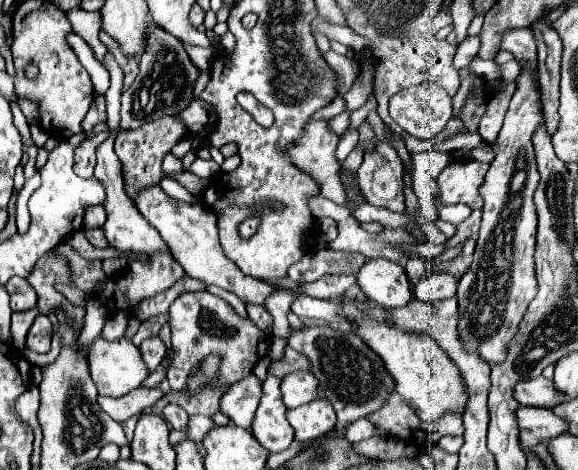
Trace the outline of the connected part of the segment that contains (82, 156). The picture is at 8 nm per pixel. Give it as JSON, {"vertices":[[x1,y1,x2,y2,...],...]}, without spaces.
{"vertices":[[98,133,90,139,84,139,76,149,76,163,74,171,80,177,92,177,94,165,96,165,96,147,106,139,106,133]]}

